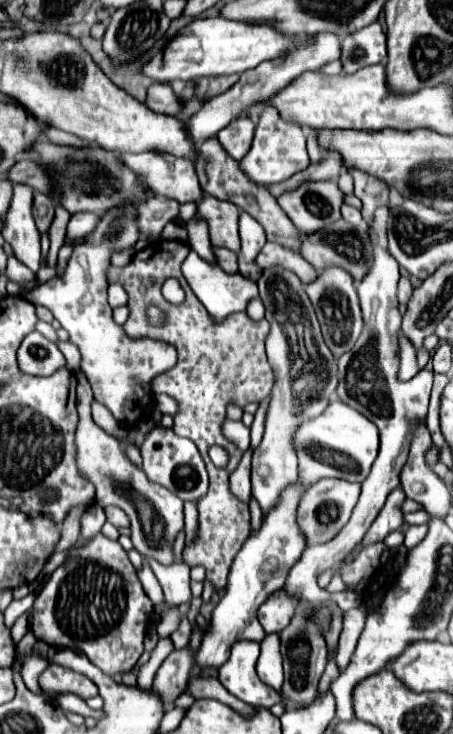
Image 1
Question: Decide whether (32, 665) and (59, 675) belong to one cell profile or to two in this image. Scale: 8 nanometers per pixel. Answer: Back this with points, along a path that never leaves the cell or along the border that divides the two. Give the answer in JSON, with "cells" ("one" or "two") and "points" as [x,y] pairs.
{"cells":"two","points":[[42,693],[42,688],[39,684],[39,676],[45,670],[47,670],[47,668],[49,668],[49,666],[51,666],[52,663]]}

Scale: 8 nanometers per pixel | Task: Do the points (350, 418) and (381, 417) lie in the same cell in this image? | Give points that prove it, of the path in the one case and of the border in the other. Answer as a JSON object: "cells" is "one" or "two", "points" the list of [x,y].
{"cells":"two","points":[[335,397],[341,399],[351,408],[358,410],[378,428],[380,446],[377,459],[373,462],[370,472]]}

